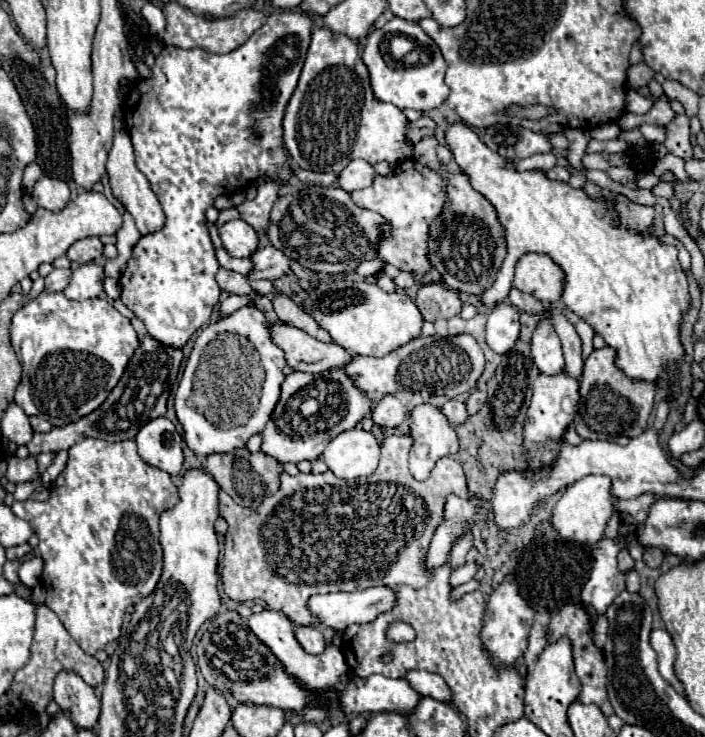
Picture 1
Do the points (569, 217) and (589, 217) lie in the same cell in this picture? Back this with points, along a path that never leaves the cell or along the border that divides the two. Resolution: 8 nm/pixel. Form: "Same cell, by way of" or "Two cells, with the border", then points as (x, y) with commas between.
Same cell, by way of (572, 232)

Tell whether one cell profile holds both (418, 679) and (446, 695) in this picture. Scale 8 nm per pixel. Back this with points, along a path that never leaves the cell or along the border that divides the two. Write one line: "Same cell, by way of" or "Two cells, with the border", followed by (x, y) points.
Same cell, by way of (432, 686)

